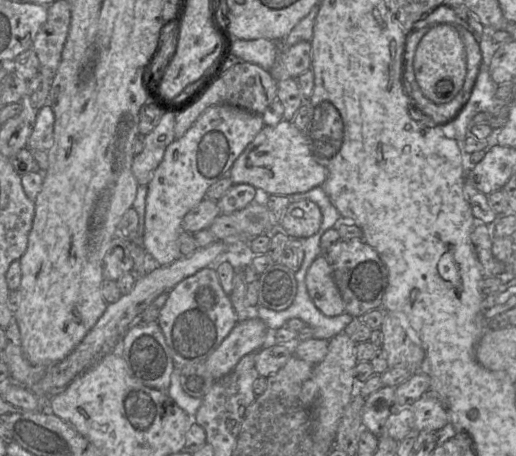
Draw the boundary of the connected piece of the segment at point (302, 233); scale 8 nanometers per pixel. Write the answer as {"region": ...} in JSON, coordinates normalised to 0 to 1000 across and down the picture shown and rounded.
{"region":[[[597,436],[562,443],[541,491],[541,502],[562,522],[591,526],[610,515],[624,489],[618,452]]]}

